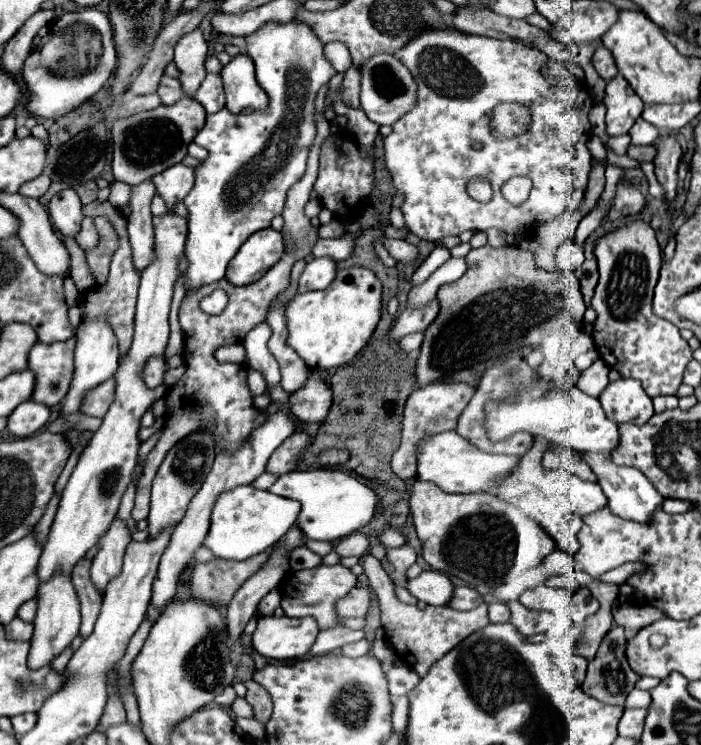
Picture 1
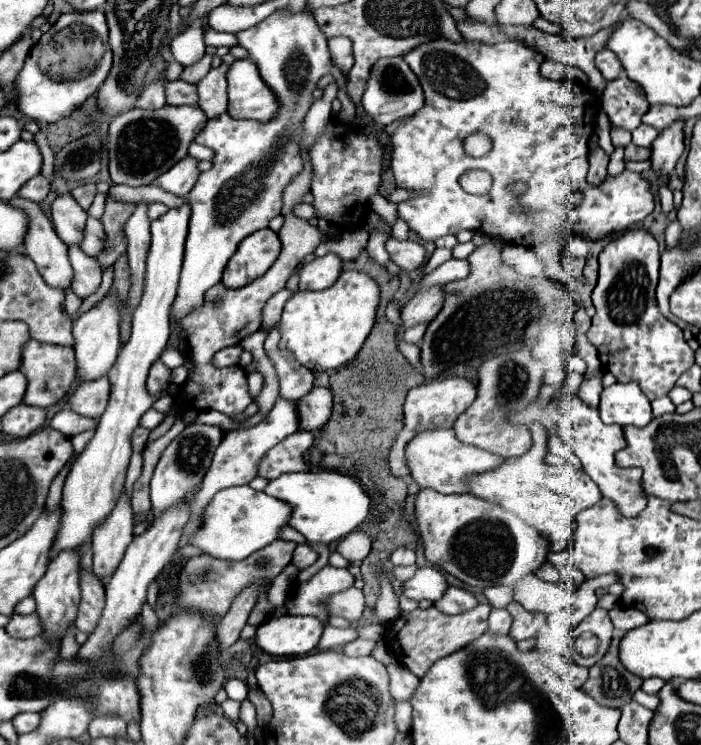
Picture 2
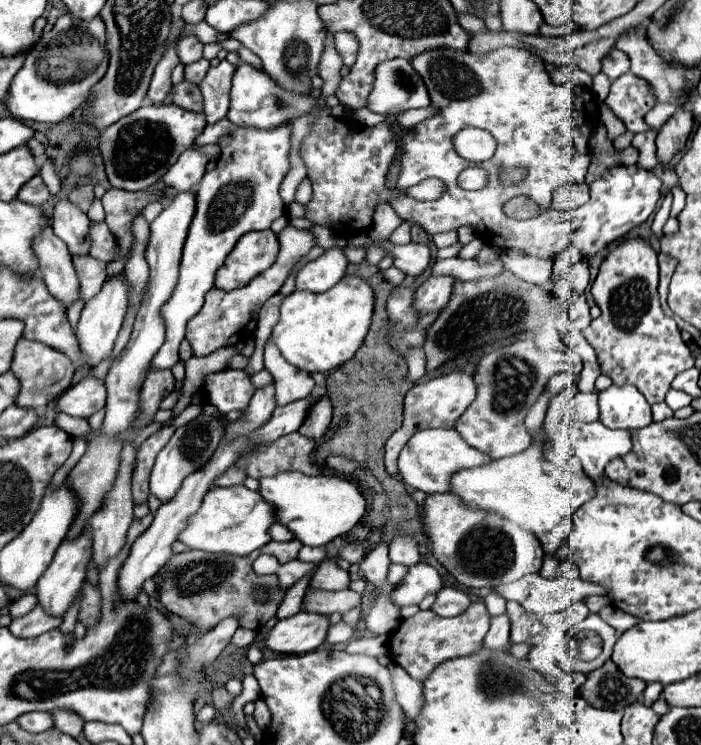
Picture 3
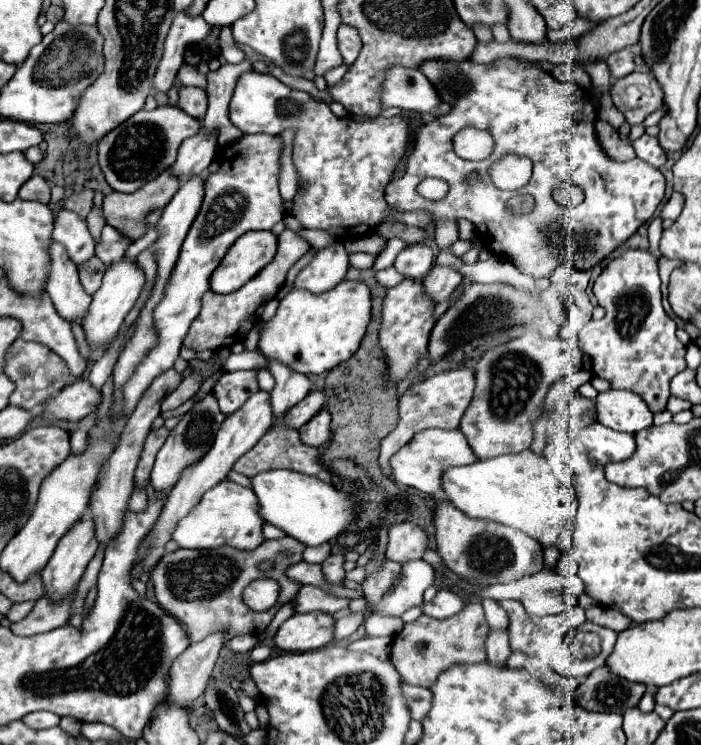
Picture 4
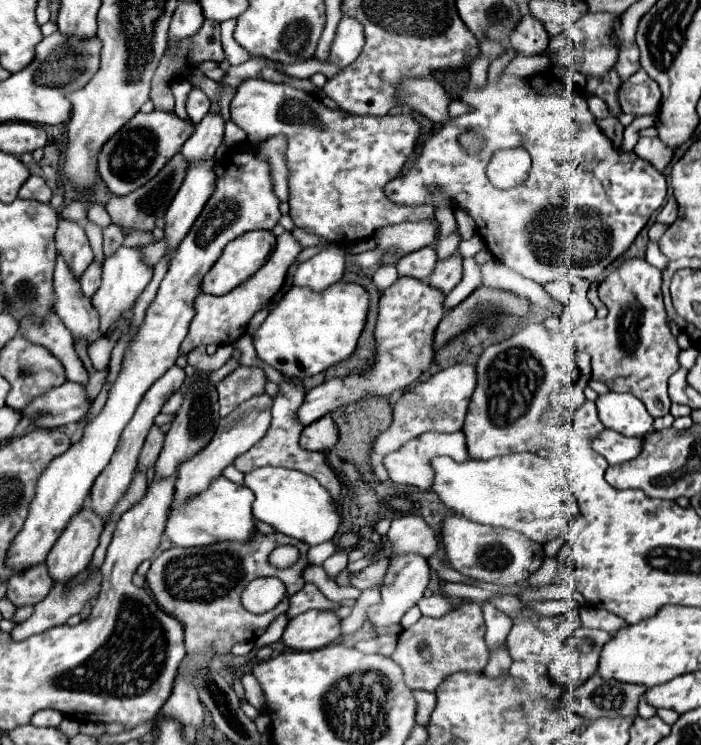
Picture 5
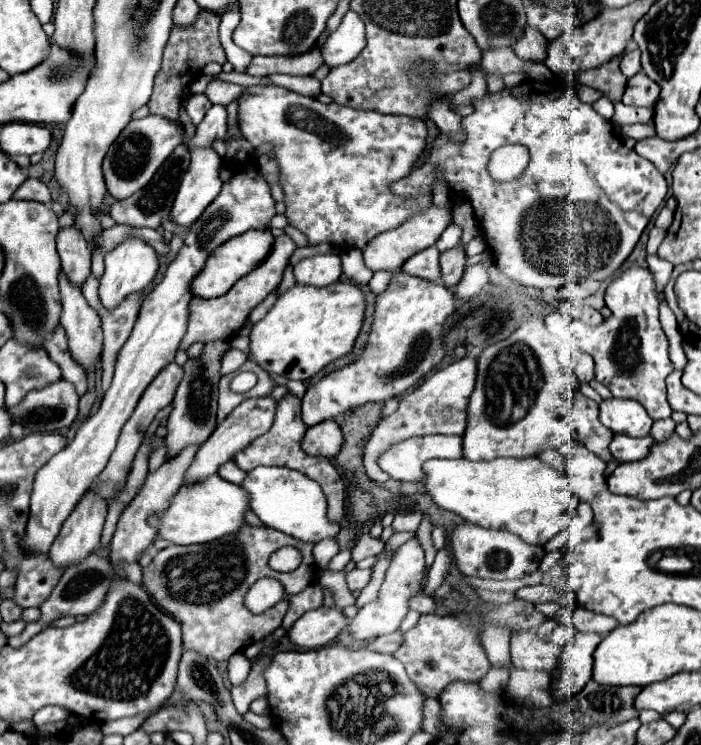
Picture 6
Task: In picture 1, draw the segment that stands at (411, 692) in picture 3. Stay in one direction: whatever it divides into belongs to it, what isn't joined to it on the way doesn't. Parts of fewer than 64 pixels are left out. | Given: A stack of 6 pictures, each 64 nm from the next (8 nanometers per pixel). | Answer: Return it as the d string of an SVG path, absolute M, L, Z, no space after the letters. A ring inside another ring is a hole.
M410 666L390 668L388 670L388 682L390 682L390 694L392 696L404 696L408 690L412 690L418 684L420 676Z

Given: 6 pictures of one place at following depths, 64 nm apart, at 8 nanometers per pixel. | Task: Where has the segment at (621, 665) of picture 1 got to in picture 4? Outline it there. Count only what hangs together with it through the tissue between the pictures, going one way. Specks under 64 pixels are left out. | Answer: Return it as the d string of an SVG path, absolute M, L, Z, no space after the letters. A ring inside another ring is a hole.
M608 666L596 668L590 676L582 680L578 690L574 692L574 700L580 702L582 708L594 712L624 712L624 708L632 708L644 696L646 686L638 682L628 682L610 672Z

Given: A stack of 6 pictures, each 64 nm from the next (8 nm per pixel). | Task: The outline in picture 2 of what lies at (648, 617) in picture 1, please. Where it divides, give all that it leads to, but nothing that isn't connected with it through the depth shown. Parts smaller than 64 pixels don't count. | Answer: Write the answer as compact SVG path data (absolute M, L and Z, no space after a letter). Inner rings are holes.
M618 606L618 608L610 610L608 614L610 614L612 622L614 622L616 632L620 632L620 634L626 634L628 630L638 628L640 624L650 622L650 618L644 612L636 610L636 608L622 608L622 606Z

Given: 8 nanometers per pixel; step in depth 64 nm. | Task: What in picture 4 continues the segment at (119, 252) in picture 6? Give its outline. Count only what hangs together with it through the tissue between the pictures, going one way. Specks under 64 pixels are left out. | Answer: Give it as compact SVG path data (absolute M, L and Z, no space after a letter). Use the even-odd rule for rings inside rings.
M122 258L120 262L108 266L108 270L104 274L104 282L102 282L100 290L92 296L92 304L88 306L86 316L82 320L82 330L84 330L90 350L108 348L108 344L112 342L112 338L120 330L126 314L136 304L136 300L142 292L142 286L144 286L144 272L138 268L136 262L128 262Z

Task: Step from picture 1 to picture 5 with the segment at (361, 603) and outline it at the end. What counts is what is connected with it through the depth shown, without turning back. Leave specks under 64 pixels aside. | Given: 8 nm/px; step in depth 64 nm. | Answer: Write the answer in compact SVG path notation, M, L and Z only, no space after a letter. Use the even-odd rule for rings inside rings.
M306 584L296 596L292 596L290 600L290 608L288 608L288 618L294 618L306 610L336 610L340 608L338 602L330 602L328 598L324 598L324 594L314 586L314 584Z

